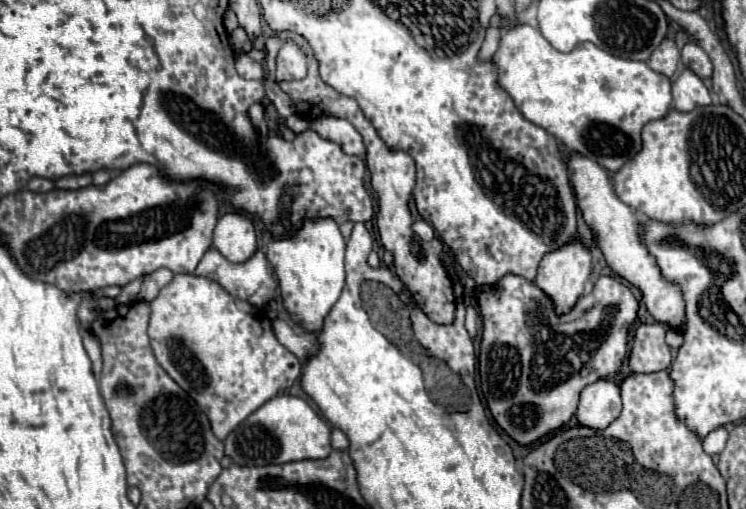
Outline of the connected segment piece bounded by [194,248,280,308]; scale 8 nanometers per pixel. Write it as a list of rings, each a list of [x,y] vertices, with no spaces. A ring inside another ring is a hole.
[[[210,248],[206,252],[206,256],[202,256],[198,268],[194,270],[194,276],[204,276],[210,280],[216,280],[228,294],[232,294],[240,300],[246,300],[248,304],[254,304],[256,308],[268,308],[268,304],[280,296],[278,278],[274,274],[274,270],[268,266],[266,254],[262,250],[256,250],[246,262],[234,264],[234,262],[226,260],[216,248]]]

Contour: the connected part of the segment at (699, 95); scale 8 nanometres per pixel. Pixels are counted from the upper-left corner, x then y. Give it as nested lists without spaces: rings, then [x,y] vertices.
[[[684,68],[682,74],[672,82],[674,108],[680,112],[690,112],[696,106],[708,106],[712,102],[710,90],[690,68]]]

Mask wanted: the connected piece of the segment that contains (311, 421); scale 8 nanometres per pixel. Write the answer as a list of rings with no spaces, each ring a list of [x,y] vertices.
[[[276,396],[252,412],[224,440],[224,454],[238,466],[266,466],[294,460],[316,460],[330,454],[330,426],[298,396]]]

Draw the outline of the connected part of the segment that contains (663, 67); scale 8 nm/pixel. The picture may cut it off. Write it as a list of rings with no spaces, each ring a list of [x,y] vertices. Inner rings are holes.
[[[664,40],[650,56],[648,60],[648,66],[654,70],[654,72],[660,72],[668,78],[674,76],[676,68],[678,68],[678,60],[680,60],[680,50],[678,46],[674,44],[674,40]]]

